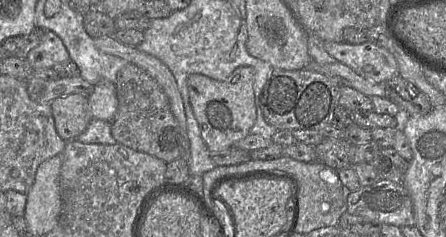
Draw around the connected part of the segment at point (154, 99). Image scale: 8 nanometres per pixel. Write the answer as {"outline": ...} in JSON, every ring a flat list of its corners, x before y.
{"outline":[[133,63,124,66,115,81,118,110,111,121,113,138,126,147,170,163,181,156,181,129,169,100,158,83]]}

